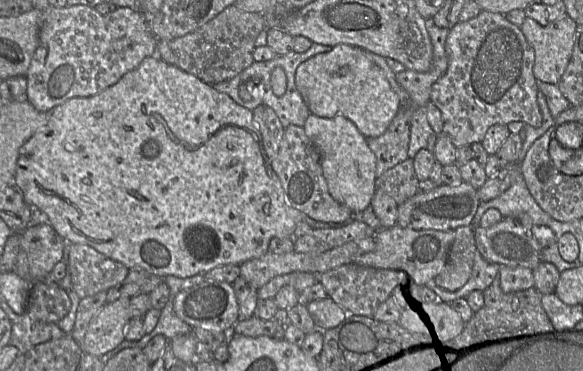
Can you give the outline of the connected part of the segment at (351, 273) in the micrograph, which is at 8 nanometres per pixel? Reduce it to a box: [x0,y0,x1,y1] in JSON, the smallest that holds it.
[318,263,415,317]

